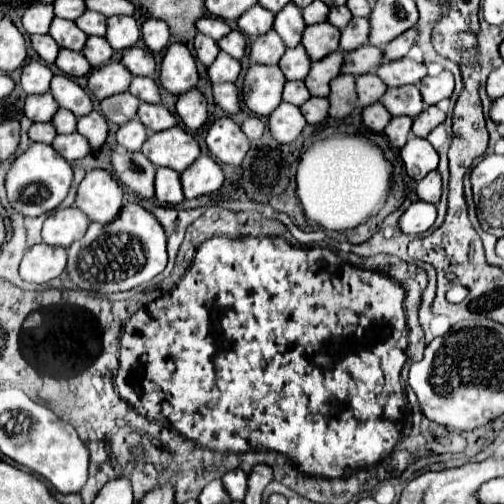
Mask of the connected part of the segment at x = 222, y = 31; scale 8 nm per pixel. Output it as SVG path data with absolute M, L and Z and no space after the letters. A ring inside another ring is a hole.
M200 18L196 22L196 30L214 40L220 40L222 36L226 36L230 32L230 26L226 22L222 22L220 18Z

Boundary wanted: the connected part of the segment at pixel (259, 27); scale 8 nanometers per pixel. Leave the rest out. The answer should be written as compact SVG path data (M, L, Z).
M252 6L250 10L246 10L240 18L238 18L238 30L242 34L246 34L248 38L256 38L266 34L274 24L274 14L268 12L262 6Z

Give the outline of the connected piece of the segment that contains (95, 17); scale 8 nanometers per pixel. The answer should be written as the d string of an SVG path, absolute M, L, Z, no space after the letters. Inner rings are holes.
M88 10L74 22L86 36L104 36L106 34L106 16L102 16L102 14Z

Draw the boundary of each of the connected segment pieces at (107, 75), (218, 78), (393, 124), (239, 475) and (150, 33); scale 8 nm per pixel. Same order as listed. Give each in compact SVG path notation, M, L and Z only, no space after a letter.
M108 62L100 68L94 68L88 76L88 90L96 96L96 100L104 100L112 94L126 92L132 76L126 72L122 62Z
M220 52L218 58L208 68L208 78L212 84L216 82L236 82L240 74L240 62L230 58L226 52Z
M398 116L398 118L392 118L388 122L384 134L388 136L388 140L394 148L402 148L408 142L410 128L412 128L412 118L410 116Z
M230 470L228 474L222 476L222 484L224 484L224 490L228 492L228 496L232 500L242 500L246 494L248 476L242 470Z
M146 20L142 24L142 40L150 52L160 52L168 46L168 26L162 20Z

